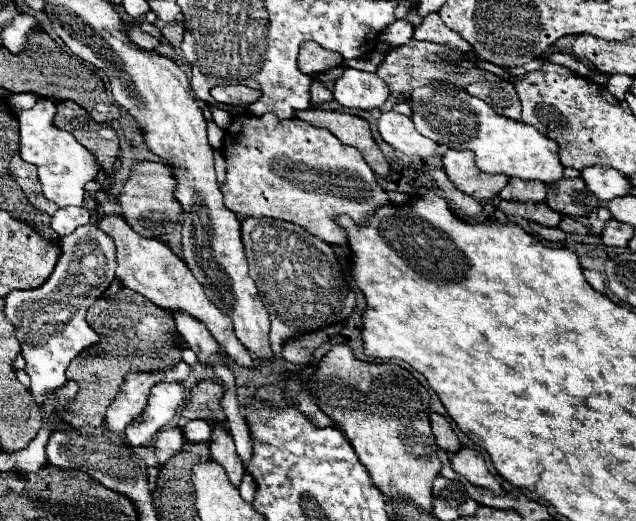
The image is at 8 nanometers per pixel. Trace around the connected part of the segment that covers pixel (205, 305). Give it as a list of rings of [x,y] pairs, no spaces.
[[[100,216],[98,218],[98,228],[102,232],[106,232],[114,244],[116,244],[116,278],[130,290],[140,292],[142,296],[146,296],[150,302],[154,302],[160,308],[180,308],[188,314],[192,314],[194,318],[202,320],[206,324],[206,328],[210,330],[210,334],[218,340],[218,344],[226,350],[226,354],[230,358],[234,358],[238,364],[242,366],[250,366],[252,358],[248,354],[248,350],[244,348],[244,344],[236,338],[234,328],[232,328],[232,320],[222,314],[204,294],[204,288],[200,282],[196,282],[196,278],[192,276],[190,268],[186,266],[186,262],[182,258],[178,258],[166,244],[152,240],[152,238],[142,238],[138,236],[124,220],[122,216]]]

